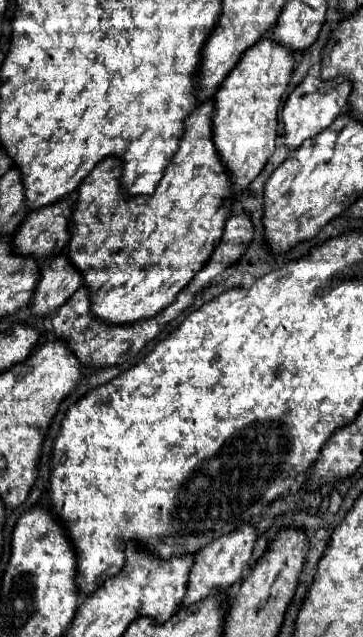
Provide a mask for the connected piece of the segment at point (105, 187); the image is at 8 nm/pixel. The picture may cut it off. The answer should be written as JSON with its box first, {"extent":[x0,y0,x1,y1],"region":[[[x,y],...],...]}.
{"extent":[67,101,231,325],"region":[[[207,101],[187,117],[183,141],[179,141],[179,149],[175,151],[171,165],[167,165],[155,195],[123,199],[119,183],[121,163],[113,157],[101,161],[77,189],[71,211],[71,241],[67,255],[71,257],[71,263],[81,269],[83,285],[91,291],[91,313],[109,325],[149,319],[171,305],[177,293],[189,285],[199,269],[203,269],[223,233],[223,225],[231,215],[231,183],[211,141],[211,111],[213,101]]]}

